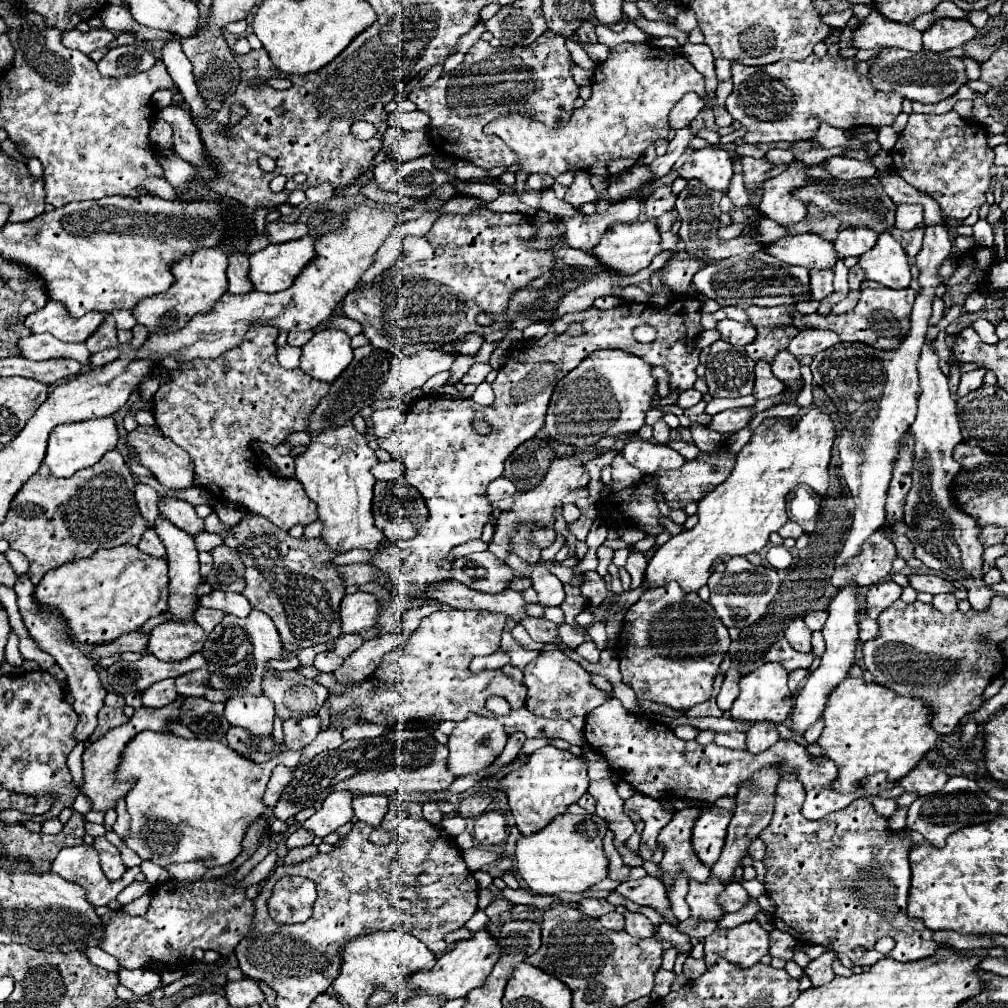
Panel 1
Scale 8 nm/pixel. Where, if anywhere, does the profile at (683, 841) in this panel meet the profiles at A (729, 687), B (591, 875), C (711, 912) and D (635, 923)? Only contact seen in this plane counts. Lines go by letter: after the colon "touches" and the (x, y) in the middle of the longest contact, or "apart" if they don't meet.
A: apart
B: apart
C: touches (700, 881)
D: apart

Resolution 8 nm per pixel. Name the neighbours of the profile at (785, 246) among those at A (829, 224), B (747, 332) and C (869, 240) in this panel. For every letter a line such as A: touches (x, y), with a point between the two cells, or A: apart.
A: touches (812, 233)
B: apart
C: touches (836, 250)

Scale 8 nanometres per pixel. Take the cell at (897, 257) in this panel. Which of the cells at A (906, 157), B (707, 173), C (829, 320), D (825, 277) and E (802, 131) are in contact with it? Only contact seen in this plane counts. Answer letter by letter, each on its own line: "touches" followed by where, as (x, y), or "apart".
A: apart
B: apart
C: touches (886, 286)
D: apart
E: apart

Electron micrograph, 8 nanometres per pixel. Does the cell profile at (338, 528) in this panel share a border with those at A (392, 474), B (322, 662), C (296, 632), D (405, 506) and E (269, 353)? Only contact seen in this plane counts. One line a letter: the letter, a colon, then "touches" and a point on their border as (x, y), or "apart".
A: touches (371, 471)
B: apart
C: touches (327, 545)
D: touches (373, 515)
E: touches (307, 496)

